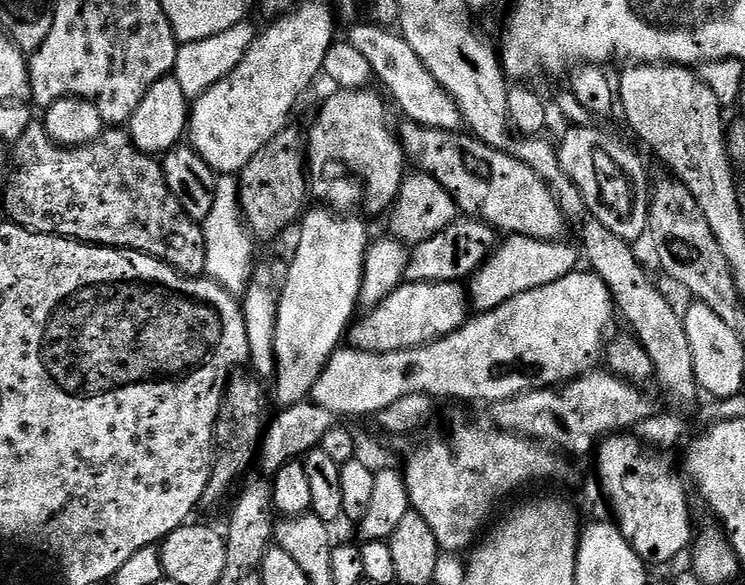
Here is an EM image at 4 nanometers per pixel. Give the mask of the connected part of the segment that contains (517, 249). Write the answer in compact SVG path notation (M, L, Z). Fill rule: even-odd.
M509 235L505 240L508 241L492 254L478 273L481 290L496 292L496 304L505 304L510 298L538 286L550 286L550 282L558 282L558 278L566 278L577 271L575 250L559 239L536 240L532 236Z

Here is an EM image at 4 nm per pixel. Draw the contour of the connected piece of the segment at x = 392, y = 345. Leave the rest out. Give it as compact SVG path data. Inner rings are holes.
M460 282L403 283L391 291L389 296L376 310L361 322L364 331L363 351L365 352L401 352L411 348L421 348L438 342L470 320L468 300L464 297L465 285Z

